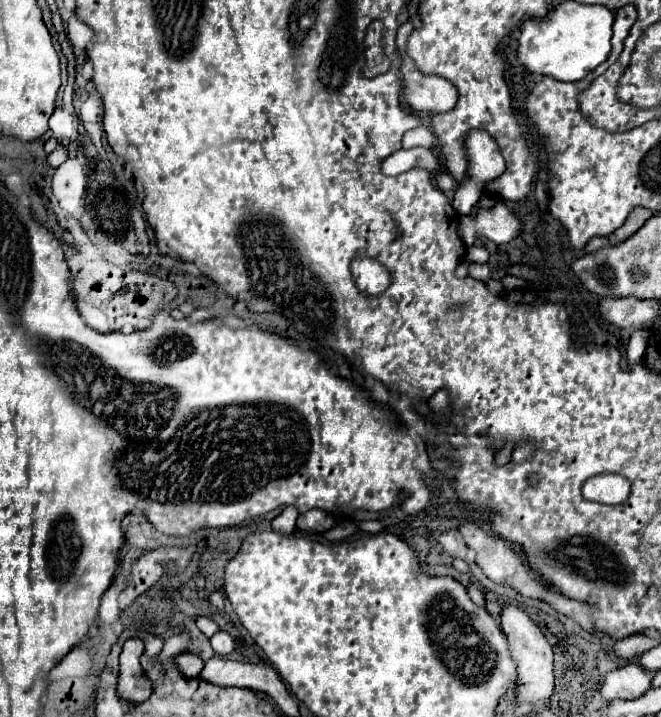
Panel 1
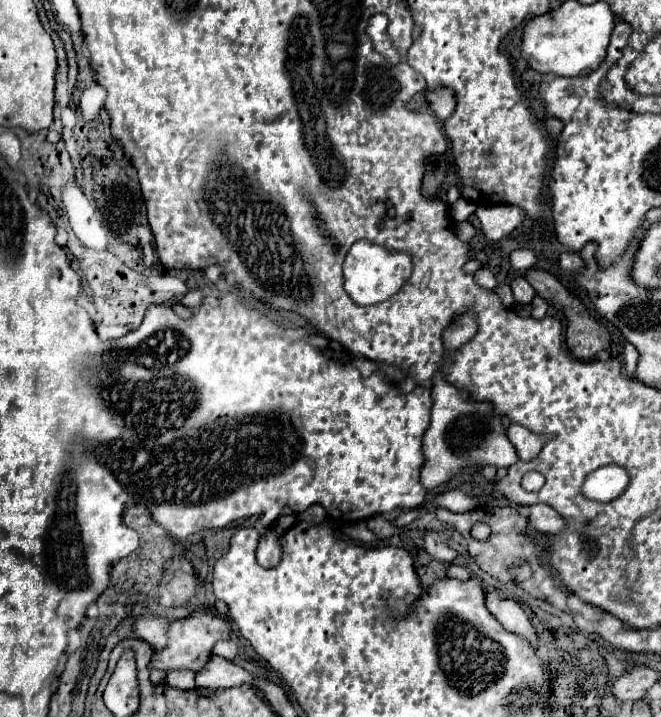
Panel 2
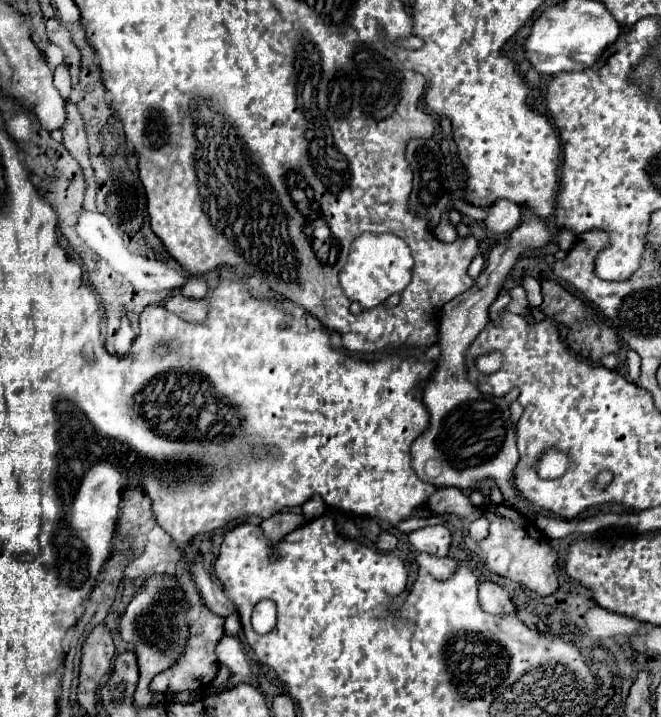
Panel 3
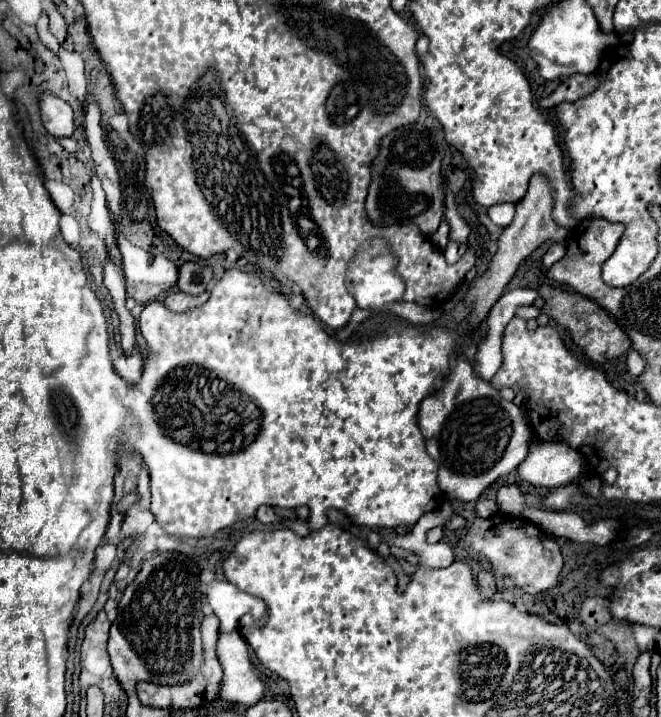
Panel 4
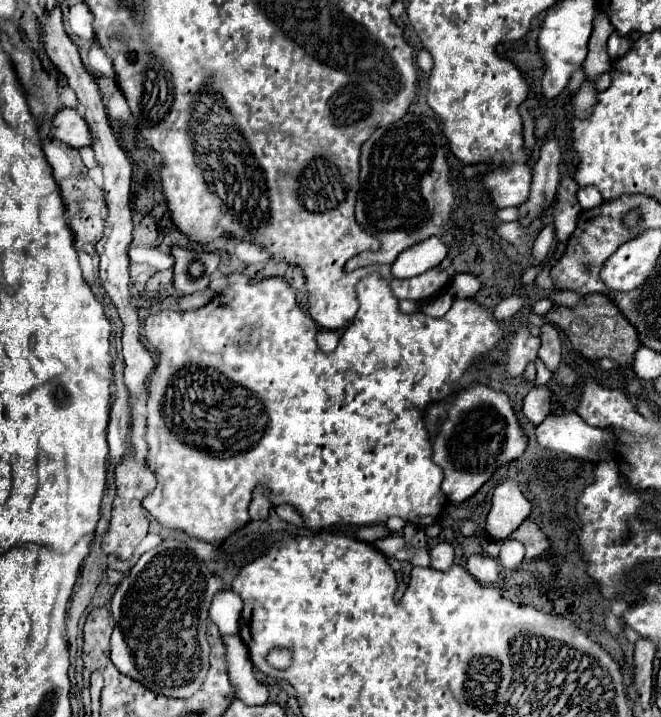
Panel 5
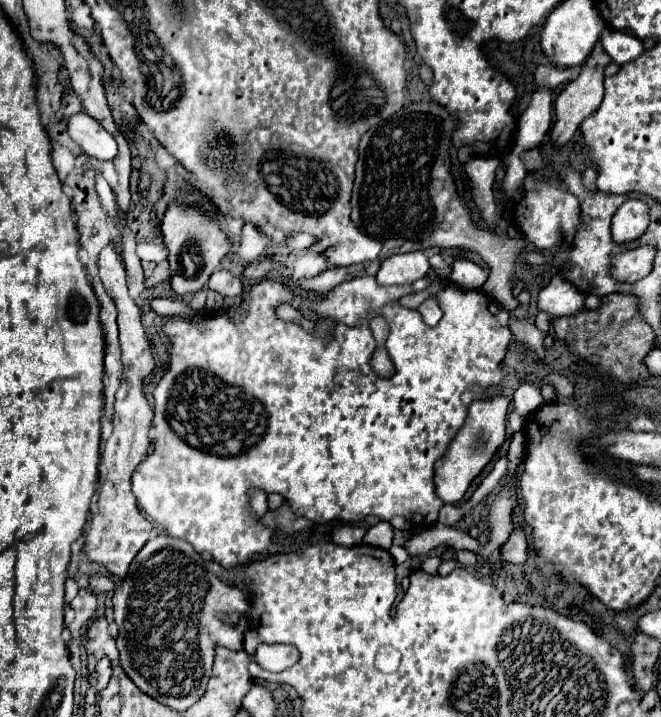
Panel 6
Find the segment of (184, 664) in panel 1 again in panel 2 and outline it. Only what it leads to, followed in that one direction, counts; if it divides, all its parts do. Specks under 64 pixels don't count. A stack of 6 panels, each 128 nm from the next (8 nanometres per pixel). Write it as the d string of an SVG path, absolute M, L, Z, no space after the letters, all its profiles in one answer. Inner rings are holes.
M172 670L166 674L166 682L182 690L192 690L196 686L192 670Z

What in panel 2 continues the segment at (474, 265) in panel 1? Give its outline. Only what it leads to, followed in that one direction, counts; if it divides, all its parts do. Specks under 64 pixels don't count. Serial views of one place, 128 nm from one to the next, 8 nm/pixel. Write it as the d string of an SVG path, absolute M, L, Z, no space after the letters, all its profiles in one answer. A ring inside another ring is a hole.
M480 268L474 272L474 280L482 286L482 288L494 288L496 286L496 278L488 268Z

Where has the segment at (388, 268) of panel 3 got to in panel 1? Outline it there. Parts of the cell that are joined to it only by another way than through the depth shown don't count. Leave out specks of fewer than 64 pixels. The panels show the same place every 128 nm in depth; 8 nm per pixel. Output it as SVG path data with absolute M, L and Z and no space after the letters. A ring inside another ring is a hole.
M358 258L358 260L354 260L352 274L354 274L356 286L362 292L366 292L366 294L380 294L390 284L388 270L380 262L376 262L372 258Z

